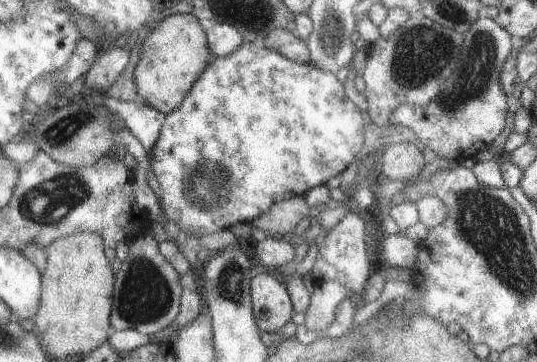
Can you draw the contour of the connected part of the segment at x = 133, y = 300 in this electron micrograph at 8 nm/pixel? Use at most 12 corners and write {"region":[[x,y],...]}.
{"region":[[149,227],[114,276],[110,326],[151,337],[177,318],[181,277]]}

